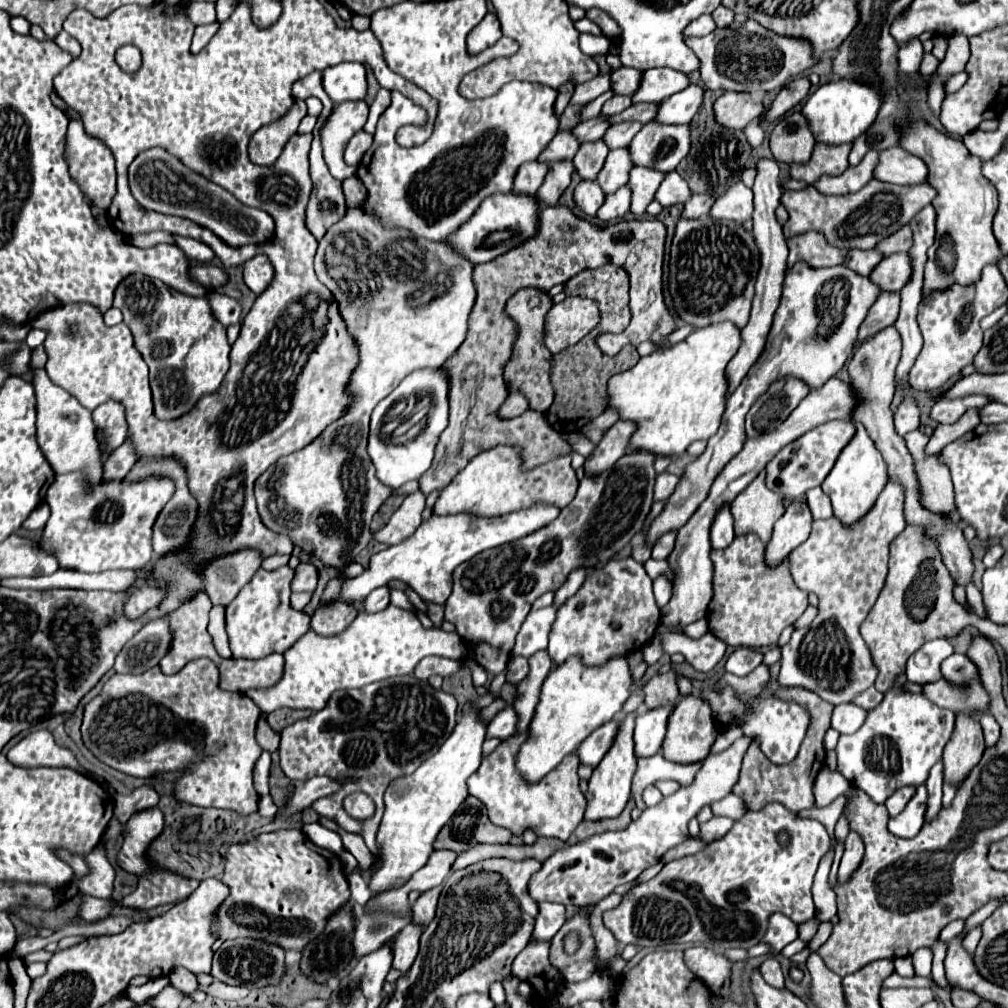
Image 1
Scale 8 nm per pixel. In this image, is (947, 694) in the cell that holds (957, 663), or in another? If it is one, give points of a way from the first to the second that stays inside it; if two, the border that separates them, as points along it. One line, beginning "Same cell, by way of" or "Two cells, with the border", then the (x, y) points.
Two cells, with the border (942, 679), (947, 680), (950, 684), (953, 684), (957, 688), (966, 687), (967, 685), (969, 685), (971, 681), (980, 680)

